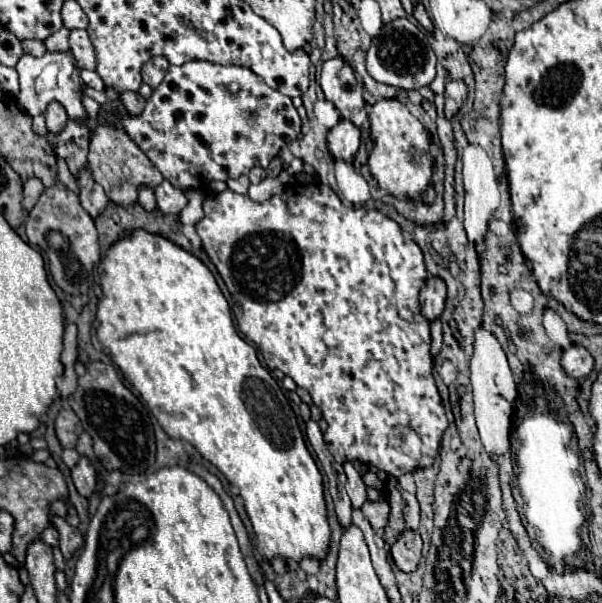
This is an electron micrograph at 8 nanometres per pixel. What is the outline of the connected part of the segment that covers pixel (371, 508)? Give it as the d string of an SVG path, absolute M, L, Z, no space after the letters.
M380 499L380 501L366 501L362 507L364 515L368 517L368 521L372 523L374 529L382 529L388 525L388 515L390 515L390 503L388 499Z

